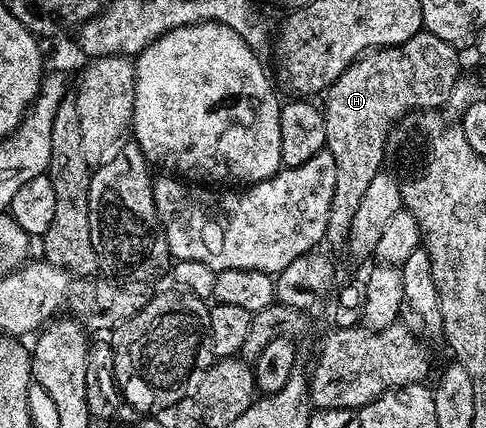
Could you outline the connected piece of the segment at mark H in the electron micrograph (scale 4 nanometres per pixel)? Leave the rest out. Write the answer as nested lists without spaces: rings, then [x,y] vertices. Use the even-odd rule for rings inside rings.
[[[423,30],[408,38],[408,42],[391,48],[376,48],[359,56],[325,93],[325,151],[336,158],[338,171],[326,227],[327,245],[338,248],[347,243],[352,218],[372,178],[383,171],[386,139],[394,123],[419,110],[441,109],[449,101],[454,83],[460,79],[458,56],[459,49],[444,42],[444,38],[436,38],[436,34]]]

